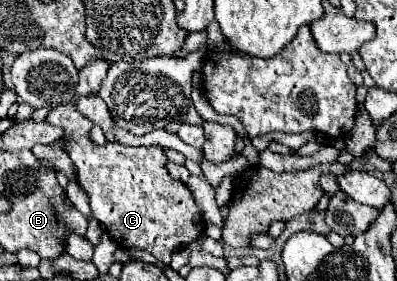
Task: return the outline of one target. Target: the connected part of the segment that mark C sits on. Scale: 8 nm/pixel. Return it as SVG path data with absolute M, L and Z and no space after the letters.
M74 103L54 107L50 111L50 115L46 117L46 121L50 125L64 127L64 131L66 131L64 137L70 139L68 153L70 153L74 165L76 165L76 179L90 199L92 215L104 225L106 233L120 247L124 247L124 249L144 249L144 251L152 253L158 261L168 265L170 253L174 249L190 245L192 241L196 241L204 233L204 219L200 217L200 209L194 203L190 189L182 181L172 179L170 173L166 171L168 159L166 159L162 147L158 147L158 145L130 147L130 145L122 145L122 143L108 143L104 147L96 145L94 141L90 141L90 131L92 131L94 123L88 117L82 117L82 113L78 113Z

